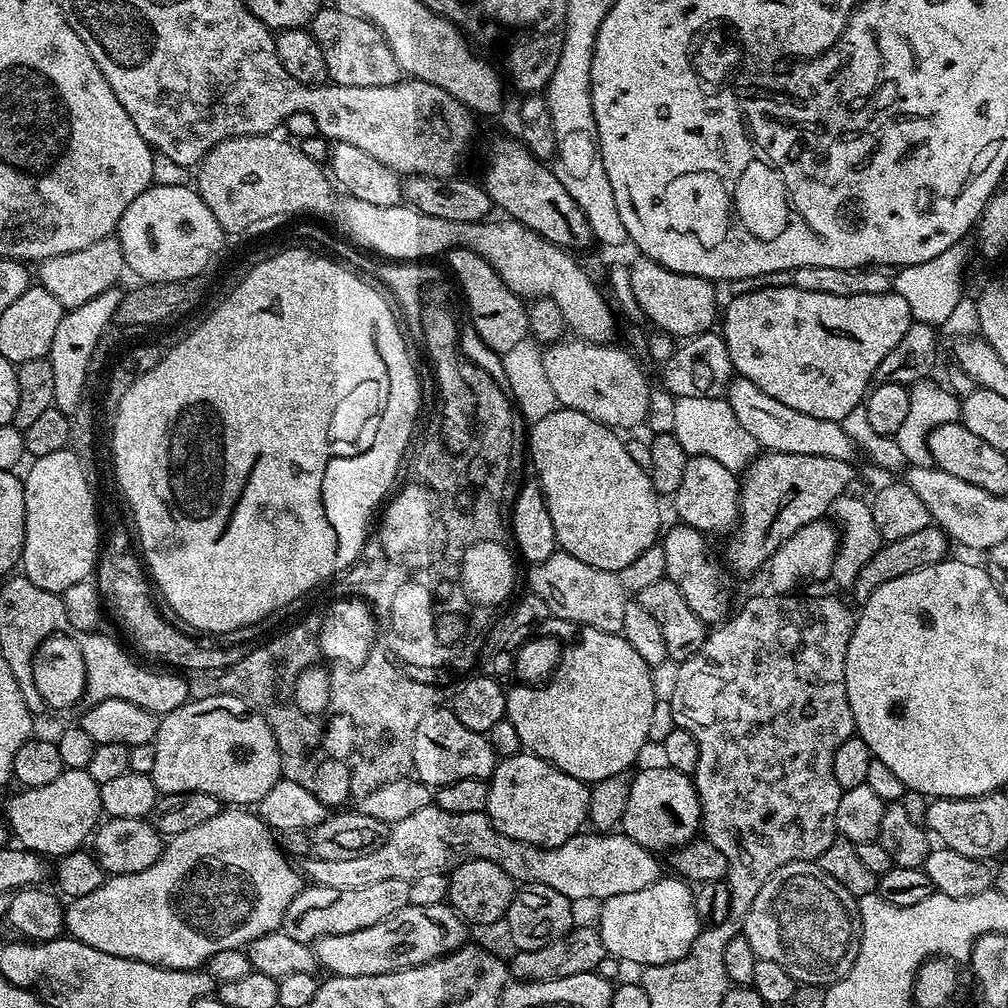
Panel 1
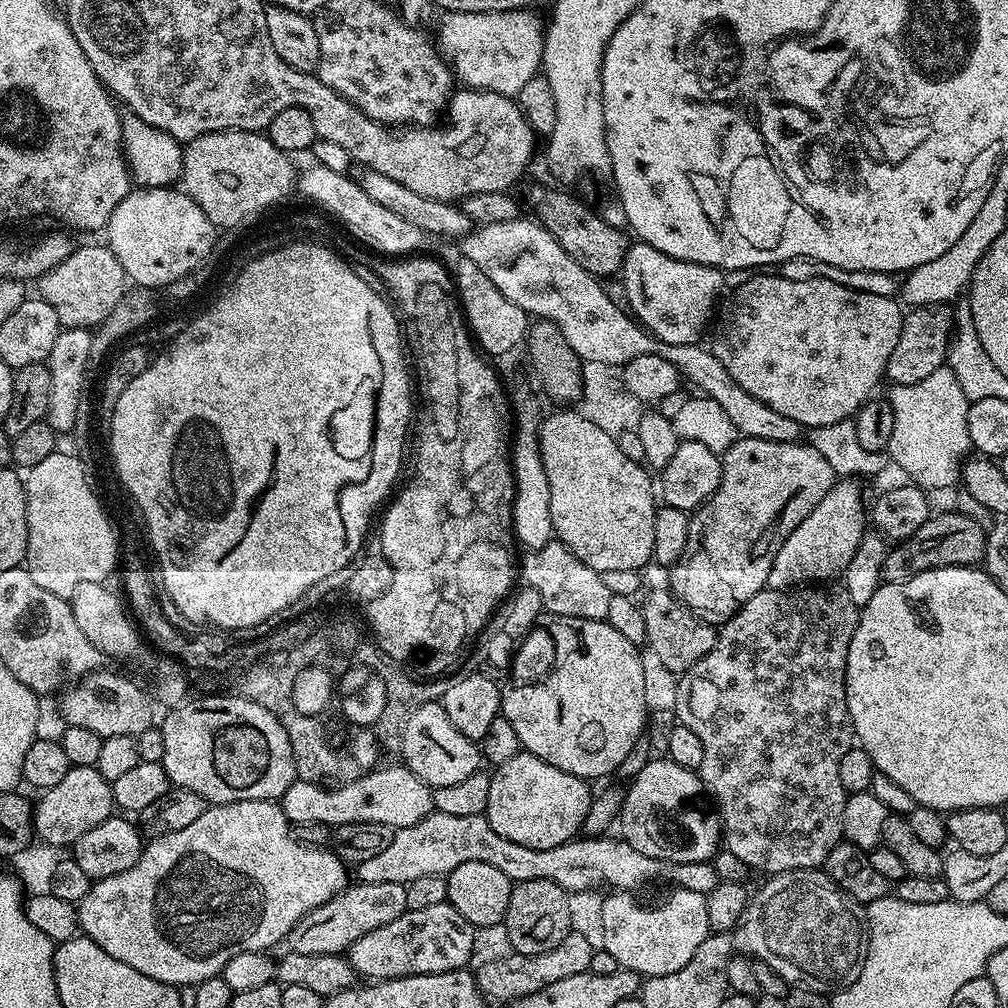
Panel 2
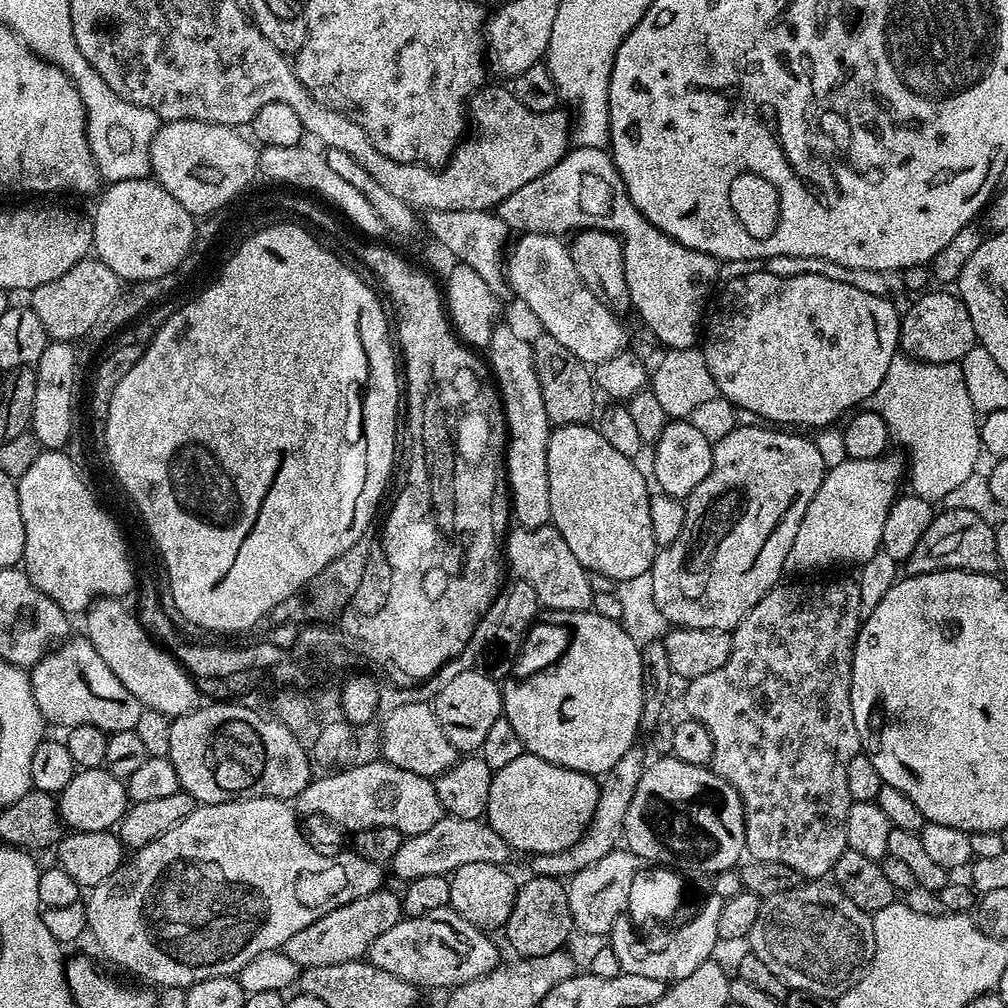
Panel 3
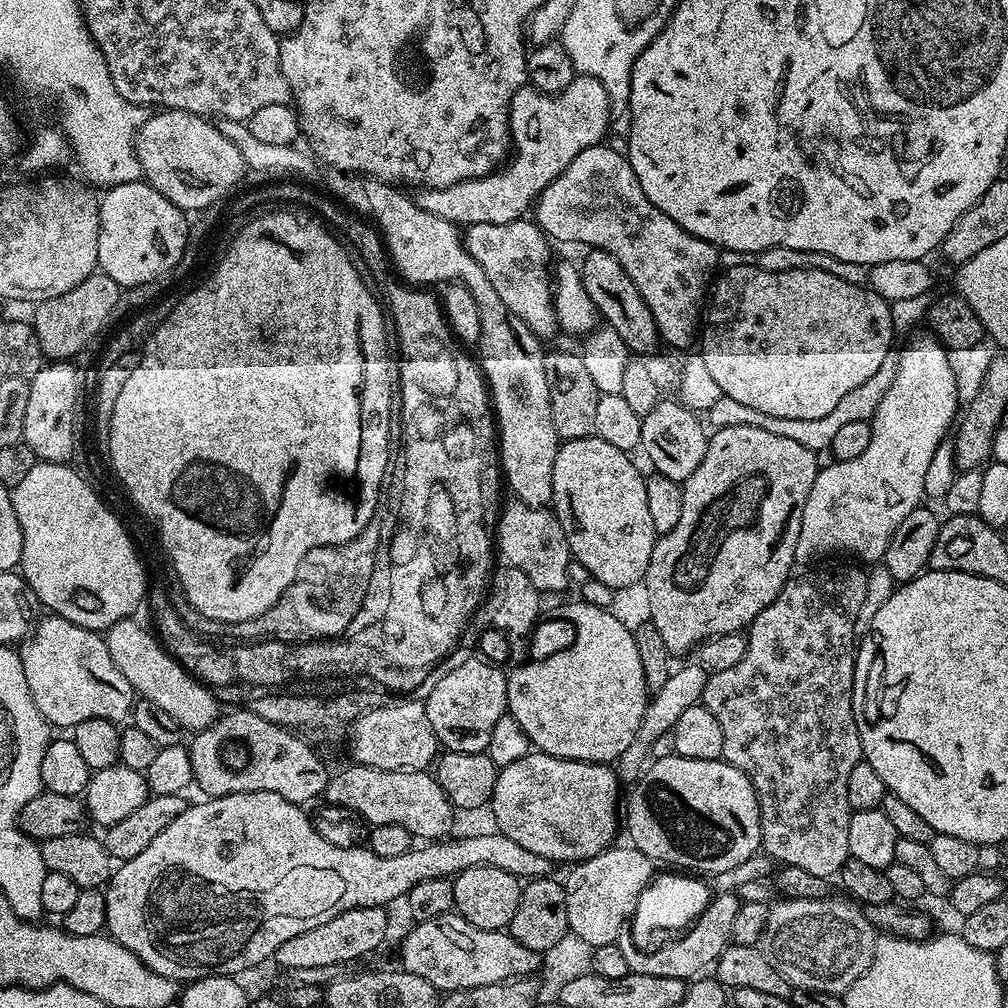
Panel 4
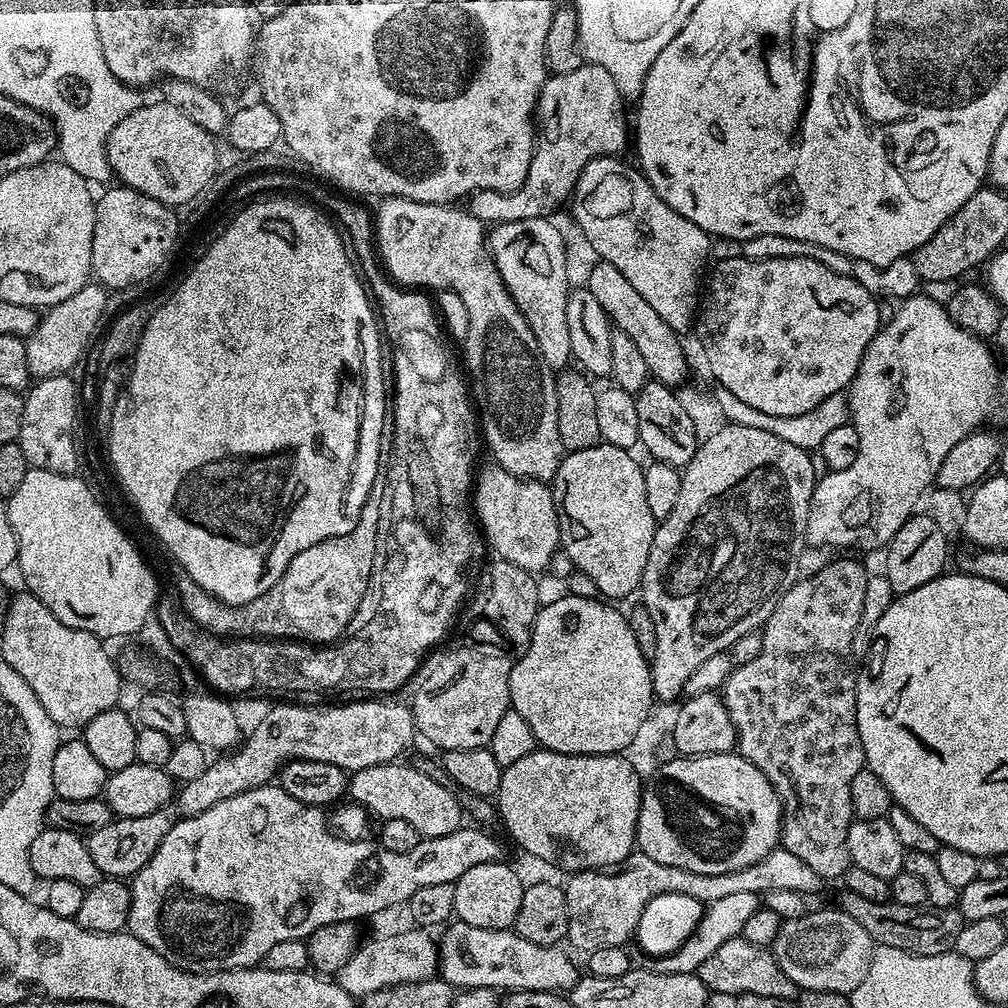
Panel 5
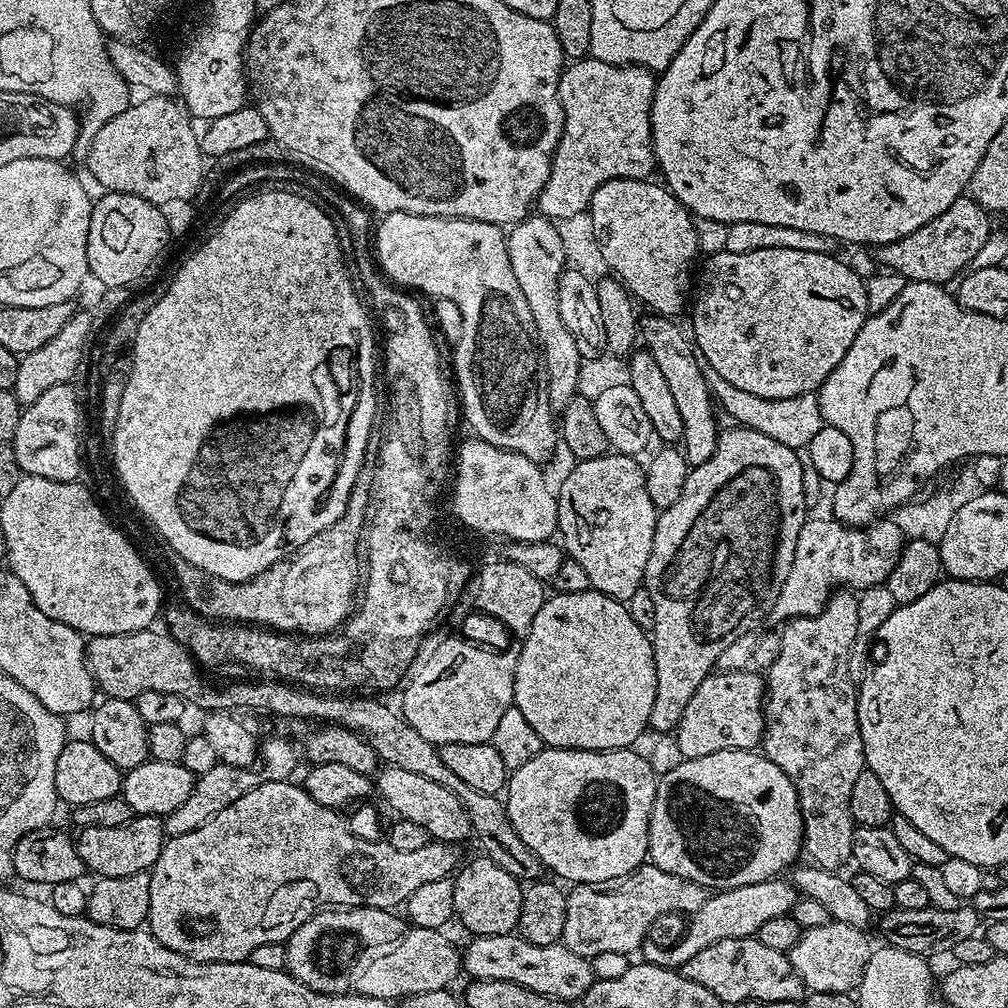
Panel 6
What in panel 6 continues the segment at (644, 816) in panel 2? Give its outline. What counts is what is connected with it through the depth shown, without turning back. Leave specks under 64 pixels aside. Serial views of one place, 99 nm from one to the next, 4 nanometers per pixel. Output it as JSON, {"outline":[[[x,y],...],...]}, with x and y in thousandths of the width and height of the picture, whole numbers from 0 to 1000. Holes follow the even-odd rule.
{"outline":[[[729,742],[728,744],[712,744],[712,748],[700,748],[700,752],[679,754],[665,768],[654,771],[651,780],[651,791],[645,810],[645,823],[643,824],[643,853],[653,863],[661,863],[661,867],[673,867],[673,871],[681,871],[685,875],[692,875],[703,883],[717,883],[744,879],[748,875],[756,875],[773,870],[781,866],[795,852],[798,839],[798,816],[794,807],[794,797],[788,776],[764,752],[750,744]]]}

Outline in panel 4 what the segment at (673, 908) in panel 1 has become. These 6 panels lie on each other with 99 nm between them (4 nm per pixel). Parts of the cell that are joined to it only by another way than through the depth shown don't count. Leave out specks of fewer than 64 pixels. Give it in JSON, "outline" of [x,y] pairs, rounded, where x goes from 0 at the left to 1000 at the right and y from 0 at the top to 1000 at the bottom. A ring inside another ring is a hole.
{"outline":[[[710,885],[705,890],[698,906],[678,927],[672,928],[668,937],[652,939],[650,944],[639,944],[631,940],[627,934],[626,924],[620,923],[611,932],[611,938],[616,940],[618,949],[621,950],[621,958],[624,964],[633,966],[649,966],[649,970],[673,970],[680,974],[693,969],[697,960],[705,961],[722,939],[726,928],[725,920],[728,919],[728,911],[732,908],[735,894],[729,885]]]}

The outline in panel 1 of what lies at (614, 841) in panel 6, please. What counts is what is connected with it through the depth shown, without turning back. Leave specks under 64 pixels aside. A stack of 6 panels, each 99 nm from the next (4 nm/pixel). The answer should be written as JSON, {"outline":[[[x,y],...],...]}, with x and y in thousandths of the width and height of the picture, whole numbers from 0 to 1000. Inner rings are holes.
{"outline":[[[527,748],[501,750],[484,774],[483,808],[502,831],[535,841],[558,839],[572,828],[583,813],[584,779]]]}

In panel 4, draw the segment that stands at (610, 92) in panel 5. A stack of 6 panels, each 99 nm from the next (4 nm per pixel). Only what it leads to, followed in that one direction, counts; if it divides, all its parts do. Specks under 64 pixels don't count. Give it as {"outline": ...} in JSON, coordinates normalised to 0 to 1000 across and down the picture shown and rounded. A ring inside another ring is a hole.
{"outline":[[[572,74],[562,89],[545,95],[521,85],[514,88],[504,106],[504,124],[508,130],[506,158],[485,175],[454,181],[445,187],[423,187],[412,191],[419,208],[442,216],[442,220],[463,224],[474,220],[510,220],[529,205],[532,195],[585,145],[596,142],[603,131],[605,104],[603,94],[588,75]]]}

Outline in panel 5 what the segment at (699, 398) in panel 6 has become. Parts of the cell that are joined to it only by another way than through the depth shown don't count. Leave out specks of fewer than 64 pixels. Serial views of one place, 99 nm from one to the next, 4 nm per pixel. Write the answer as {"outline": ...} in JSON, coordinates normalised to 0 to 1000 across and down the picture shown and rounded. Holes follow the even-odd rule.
{"outline":[[[595,258],[585,269],[583,281],[581,283],[585,292],[593,296],[593,301],[597,303],[597,308],[601,308],[603,316],[607,318],[610,328],[621,331],[633,343],[643,364],[646,376],[657,379],[664,383],[678,382],[683,373],[683,353],[679,350],[679,341],[676,330],[671,329],[660,319],[651,309],[649,309],[625,284],[625,280],[614,270],[610,264],[605,264],[605,260]]]}

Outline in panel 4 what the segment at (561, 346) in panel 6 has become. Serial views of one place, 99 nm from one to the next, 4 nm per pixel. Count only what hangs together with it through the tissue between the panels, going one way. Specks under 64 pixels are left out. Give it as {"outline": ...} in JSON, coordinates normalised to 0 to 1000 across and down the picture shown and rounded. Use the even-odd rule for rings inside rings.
{"outline":[[[517,216],[510,220],[465,222],[459,227],[458,233],[466,256],[470,256],[470,260],[474,260],[474,264],[478,264],[478,268],[482,268],[482,276],[486,276],[486,284],[490,284],[494,296],[498,296],[498,300],[502,300],[502,308],[506,308],[506,312],[518,315],[518,319],[522,319],[522,323],[537,339],[544,339],[548,332],[553,331],[554,322],[549,302],[549,279],[546,277],[546,262],[544,264],[546,239],[541,234],[540,229],[527,217]]]}

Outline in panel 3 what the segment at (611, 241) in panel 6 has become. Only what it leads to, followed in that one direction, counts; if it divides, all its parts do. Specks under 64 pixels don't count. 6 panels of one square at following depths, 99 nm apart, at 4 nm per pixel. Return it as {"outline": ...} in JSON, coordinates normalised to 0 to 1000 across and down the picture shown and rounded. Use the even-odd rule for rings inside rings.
{"outline":[[[568,146],[552,164],[542,169],[542,173],[530,177],[530,181],[518,185],[518,188],[506,192],[496,203],[494,212],[505,228],[512,232],[538,232],[560,236],[564,232],[579,230],[583,226],[609,231],[615,235],[619,245],[621,284],[625,284],[630,313],[635,313],[636,319],[659,340],[660,346],[686,345],[695,336],[696,318],[700,313],[698,301],[701,300],[702,293],[704,298],[711,285],[713,261],[704,252],[677,244],[637,213],[633,204],[625,200],[625,192],[613,173],[611,162],[600,148]]]}

